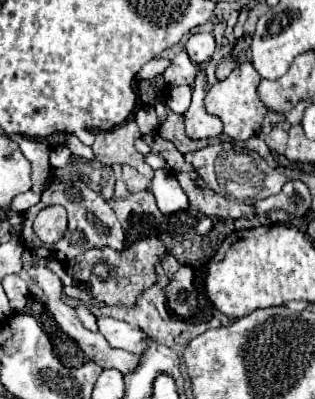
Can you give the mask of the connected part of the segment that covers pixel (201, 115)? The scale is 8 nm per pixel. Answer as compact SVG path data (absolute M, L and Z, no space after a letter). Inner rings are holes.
M198 67L198 73L194 81L190 83L192 89L192 103L188 111L184 113L186 119L186 133L190 139L204 139L204 137L214 137L222 133L222 121L220 117L212 117L204 109L204 97L206 97L206 71Z

